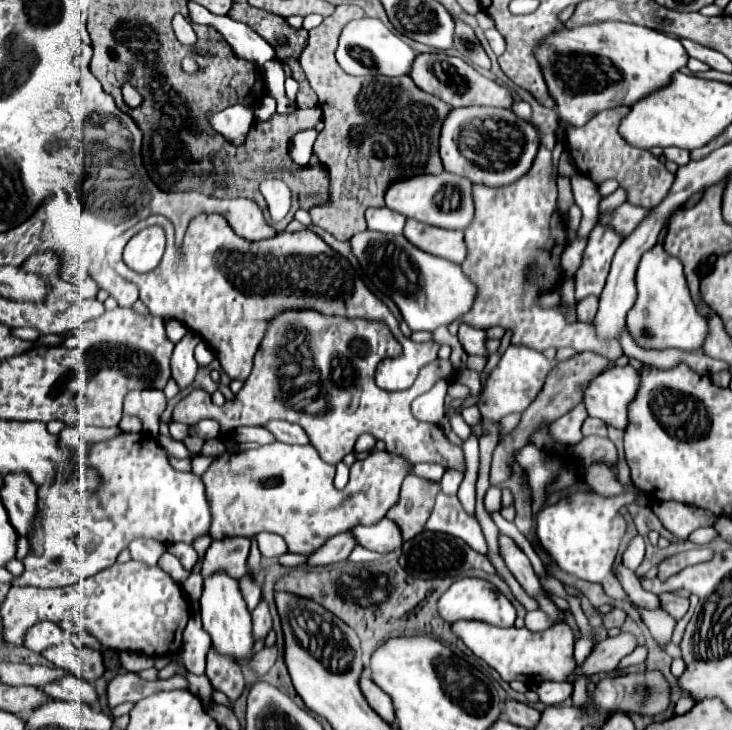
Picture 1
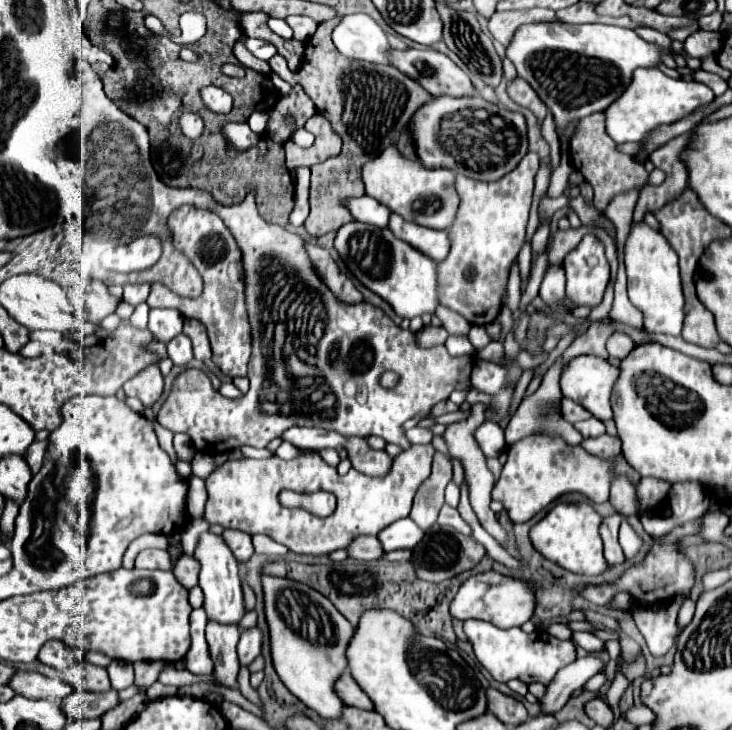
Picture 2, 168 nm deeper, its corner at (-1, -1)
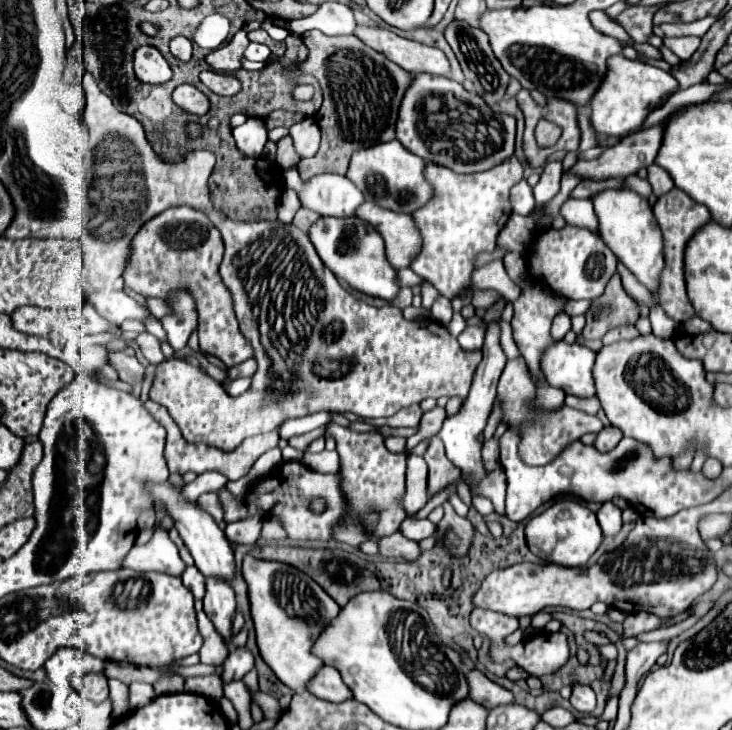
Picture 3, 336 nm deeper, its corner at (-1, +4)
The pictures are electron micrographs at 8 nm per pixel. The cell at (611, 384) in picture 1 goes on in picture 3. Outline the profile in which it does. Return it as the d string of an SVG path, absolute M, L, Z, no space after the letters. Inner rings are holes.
M556 341L548 353L544 353L542 359L542 371L544 377L550 385L562 389L568 395L576 395L576 397L594 397L596 395L596 387L594 387L594 377L592 377L592 365L596 361L596 351L580 345L580 343L572 343L566 345L564 341Z

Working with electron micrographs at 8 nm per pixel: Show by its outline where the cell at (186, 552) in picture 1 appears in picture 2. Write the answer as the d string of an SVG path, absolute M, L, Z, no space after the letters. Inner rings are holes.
M188 554L180 556L174 566L174 576L186 590L192 590L198 584L198 572L200 572L200 564Z

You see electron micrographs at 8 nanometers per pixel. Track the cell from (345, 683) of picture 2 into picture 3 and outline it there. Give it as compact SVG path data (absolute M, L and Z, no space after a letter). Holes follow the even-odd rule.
M324 665L316 673L316 677L308 685L308 691L320 699L326 699L332 703L342 703L342 701L352 699L352 691L348 689L348 685L344 685L340 673L336 669L332 669L330 665Z

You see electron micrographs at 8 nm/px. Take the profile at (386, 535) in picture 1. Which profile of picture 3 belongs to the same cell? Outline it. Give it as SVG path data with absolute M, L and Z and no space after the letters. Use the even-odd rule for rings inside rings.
M406 517L400 525L400 531L404 537L412 539L412 541L420 541L426 539L430 535L436 533L436 525L430 523L428 519L416 519L416 517Z

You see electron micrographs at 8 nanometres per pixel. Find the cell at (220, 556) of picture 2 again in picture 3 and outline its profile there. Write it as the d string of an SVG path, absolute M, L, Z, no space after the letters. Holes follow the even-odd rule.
M166 481L164 485L152 485L152 497L154 497L154 503L162 501L168 509L168 515L176 521L176 529L180 533L180 537L184 539L186 547L190 549L192 557L194 557L194 563L196 567L200 569L200 573L204 577L216 577L216 579L222 579L222 581L232 581L234 575L236 575L236 563L234 563L234 553L232 553L232 545L230 541L226 539L224 531L216 525L216 521L204 513L198 503L188 503L180 491L174 491L170 489L170 483Z

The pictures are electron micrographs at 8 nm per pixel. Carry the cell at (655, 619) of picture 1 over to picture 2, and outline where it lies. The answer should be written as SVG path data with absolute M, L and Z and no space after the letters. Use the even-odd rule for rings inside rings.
M556 504L538 524L530 530L532 546L550 562L584 576L596 576L606 570L606 560L602 554L602 538L598 526L602 516L590 504Z

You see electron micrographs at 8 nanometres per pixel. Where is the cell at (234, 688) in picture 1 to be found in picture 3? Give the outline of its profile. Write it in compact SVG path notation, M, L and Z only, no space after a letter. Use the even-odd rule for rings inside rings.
M206 579L206 595L204 595L204 611L208 619L212 619L216 631L224 637L226 643L232 641L232 617L236 611L234 591L226 581Z

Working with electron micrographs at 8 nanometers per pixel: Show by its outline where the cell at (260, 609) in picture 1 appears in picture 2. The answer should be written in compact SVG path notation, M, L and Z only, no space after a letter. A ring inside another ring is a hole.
M258 628L242 630L240 642L238 642L240 666L248 666L260 654L260 646L262 646L262 632Z

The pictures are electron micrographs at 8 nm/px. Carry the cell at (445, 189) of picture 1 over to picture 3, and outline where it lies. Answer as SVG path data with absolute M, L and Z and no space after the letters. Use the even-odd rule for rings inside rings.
M394 139L394 141L382 143L382 145L374 145L374 147L356 151L350 159L350 169L348 169L346 177L364 195L374 199L380 207L392 209L396 213L412 215L414 211L422 209L432 199L432 193L434 193L432 185L428 185L428 181L424 177L424 169L426 169L426 163L422 161L422 157L416 157L414 153L404 149L398 139Z

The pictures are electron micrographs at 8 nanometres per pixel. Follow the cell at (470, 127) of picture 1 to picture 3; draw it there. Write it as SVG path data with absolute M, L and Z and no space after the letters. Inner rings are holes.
M428 73L414 75L412 85L408 87L400 115L396 123L396 139L414 155L422 157L424 161L444 165L456 173L480 173L488 171L514 155L514 135L516 135L516 119L506 113L494 113L492 107L476 93L466 91L460 83L448 77L436 77Z

